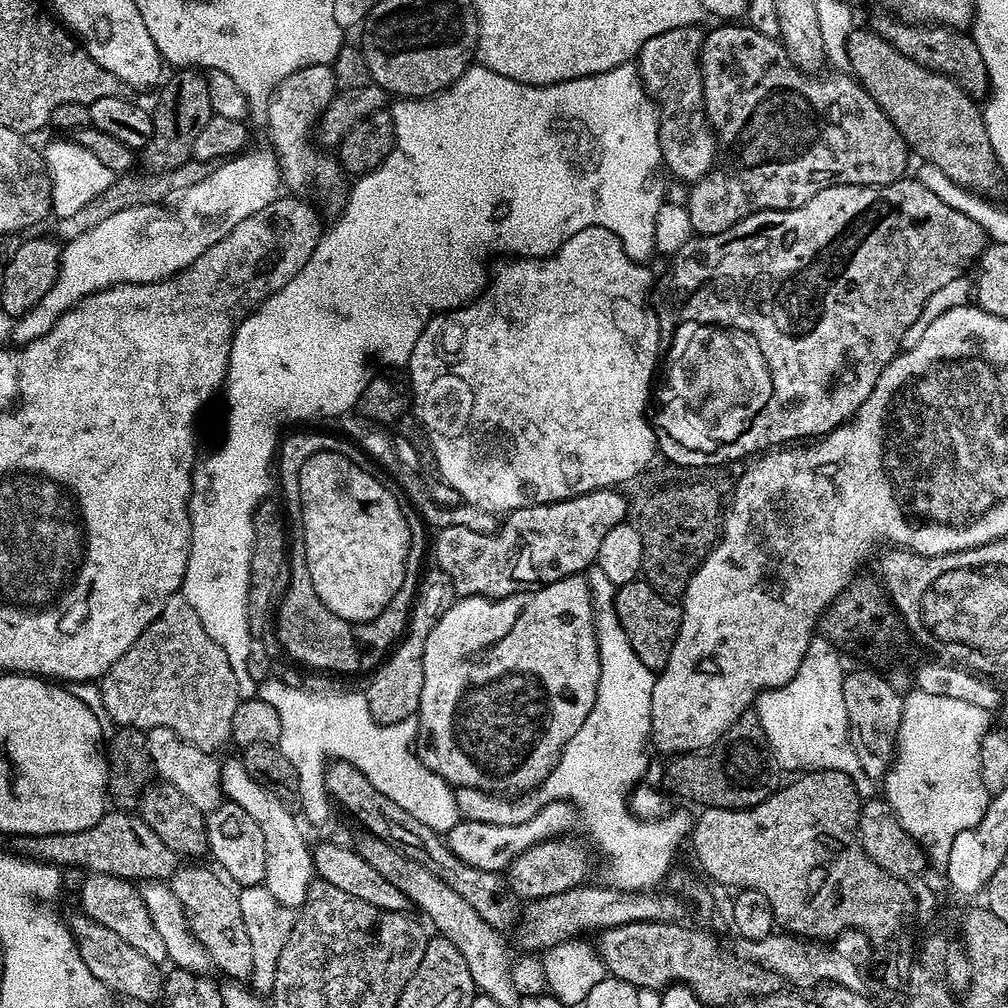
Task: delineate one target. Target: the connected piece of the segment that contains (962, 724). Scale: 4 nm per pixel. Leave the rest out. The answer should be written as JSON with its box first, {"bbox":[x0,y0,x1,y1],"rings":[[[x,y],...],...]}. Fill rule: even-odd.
{"bbox":[883,690,990,865],"rings":[[[912,690],[904,696],[898,751],[888,775],[883,777],[883,795],[902,826],[906,826],[908,833],[923,846],[933,865],[946,865],[954,838],[963,831],[977,828],[986,814],[990,793],[980,773],[980,747],[982,738],[990,730],[988,716],[989,709],[970,706],[970,702],[958,702],[958,698],[940,698],[938,694],[926,694],[919,690]]]}

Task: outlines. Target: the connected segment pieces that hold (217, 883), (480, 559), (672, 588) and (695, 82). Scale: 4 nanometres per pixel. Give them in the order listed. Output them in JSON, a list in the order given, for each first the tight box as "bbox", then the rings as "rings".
[{"bbox":[170,867,252,982],"rings":[[[177,867],[170,877],[170,887],[178,902],[182,902],[190,930],[194,938],[205,947],[211,963],[216,968],[220,967],[228,975],[226,977],[236,982],[244,982],[252,974],[251,948],[249,935],[242,924],[239,898],[237,893],[213,872],[208,868]]]},{"bbox":[435,487,629,600],"rings":[[[615,487],[596,488],[592,492],[583,492],[580,496],[572,496],[569,500],[555,500],[553,504],[535,504],[529,508],[519,508],[518,510],[507,513],[507,515],[503,517],[502,523],[494,532],[466,530],[466,526],[446,526],[435,533],[437,560],[435,560],[435,563],[438,565],[440,571],[447,574],[450,578],[450,582],[454,586],[457,597],[484,596],[487,600],[501,600],[507,596],[514,596],[517,592],[527,592],[529,590],[542,588],[546,584],[553,584],[567,576],[587,573],[589,569],[597,563],[602,545],[602,538],[605,538],[606,534],[614,529],[614,526],[625,523],[625,521],[629,519],[628,500],[620,492],[623,491],[617,490]]]},{"bbox":[638,484,722,598],"rings":[[[676,484],[673,488],[664,488],[645,502],[644,509],[640,512],[638,527],[644,551],[643,579],[648,581],[655,592],[660,592],[669,598],[683,597],[690,578],[694,578],[702,562],[717,547],[722,535],[720,496],[708,484]]]},{"bbox":[638,26,718,182],"rings":[[[693,26],[654,34],[654,38],[646,38],[638,57],[640,83],[643,84],[649,97],[656,101],[656,107],[660,113],[658,142],[664,159],[663,167],[667,171],[669,168],[678,179],[688,180],[687,182],[703,180],[718,164],[716,161],[718,137],[712,131],[712,125],[706,122],[704,115],[704,79],[700,76],[700,47],[704,44],[706,32],[702,29],[703,27]]]}]

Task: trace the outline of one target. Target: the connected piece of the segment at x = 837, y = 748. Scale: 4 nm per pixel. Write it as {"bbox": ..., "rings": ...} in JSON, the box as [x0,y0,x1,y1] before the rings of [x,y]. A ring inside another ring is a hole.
{"bbox":[754,638,873,794],"rings":[[[823,638],[813,639],[804,655],[802,666],[781,688],[769,688],[756,698],[754,711],[766,730],[777,765],[789,768],[792,774],[801,770],[838,770],[856,784],[862,794],[873,787],[873,780],[862,770],[858,754],[852,749],[852,737],[848,734],[846,698],[842,694],[845,665],[840,665],[837,645]]]}

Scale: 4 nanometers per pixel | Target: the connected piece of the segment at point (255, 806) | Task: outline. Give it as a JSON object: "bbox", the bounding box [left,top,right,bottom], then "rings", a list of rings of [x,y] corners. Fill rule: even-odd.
{"bbox":[220,757,314,909],"rings":[[[241,757],[224,758],[220,766],[220,784],[225,797],[233,804],[246,810],[246,814],[258,823],[265,839],[266,849],[266,874],[263,886],[279,904],[290,909],[297,909],[304,903],[308,888],[314,879],[314,864],[311,849],[287,805],[274,794],[254,782],[246,774],[245,764]]]}

